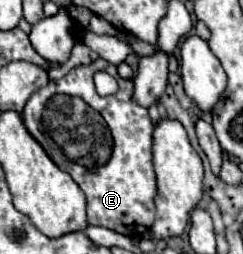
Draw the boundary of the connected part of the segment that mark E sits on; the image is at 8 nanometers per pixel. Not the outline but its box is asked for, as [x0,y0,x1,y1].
[23,58,157,238]

